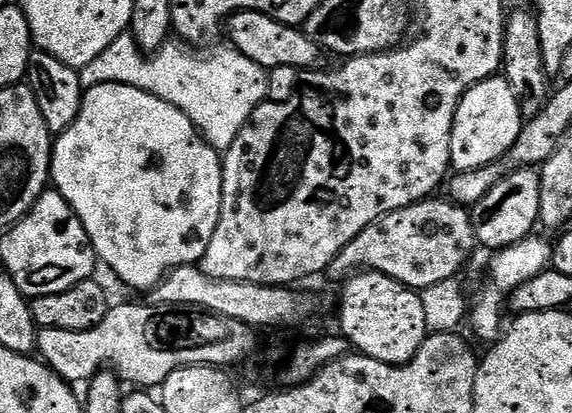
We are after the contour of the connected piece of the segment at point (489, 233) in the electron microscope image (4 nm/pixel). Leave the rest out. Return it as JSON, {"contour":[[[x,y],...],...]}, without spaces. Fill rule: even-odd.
{"contour":[[[538,170],[514,171],[502,179],[478,204],[475,225],[478,246],[488,247],[488,252],[494,253],[517,245],[523,239],[532,238],[534,231],[531,230],[539,223],[539,210],[543,207],[543,201],[545,202],[545,192]]]}

